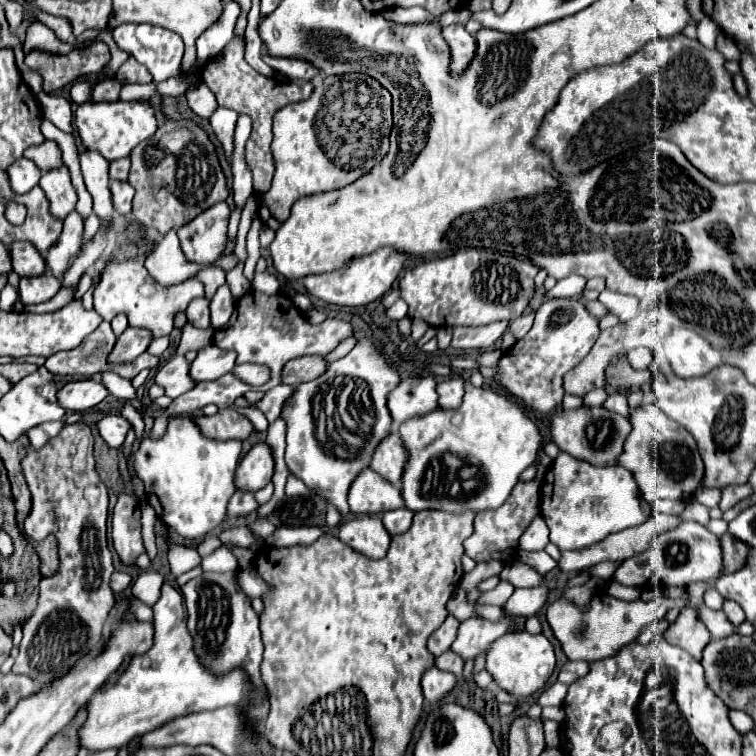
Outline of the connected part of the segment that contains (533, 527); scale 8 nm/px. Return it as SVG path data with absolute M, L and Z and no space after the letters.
M535 517L535 521L527 527L527 531L519 539L519 551L541 551L549 543L549 529L543 517Z

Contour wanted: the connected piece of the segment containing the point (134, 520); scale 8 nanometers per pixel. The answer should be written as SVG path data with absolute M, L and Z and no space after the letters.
M119 495L113 509L113 549L123 565L133 565L141 553L145 553L141 537L141 511L131 495Z

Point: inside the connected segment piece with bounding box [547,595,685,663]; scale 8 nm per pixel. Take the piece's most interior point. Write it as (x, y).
(611, 623)

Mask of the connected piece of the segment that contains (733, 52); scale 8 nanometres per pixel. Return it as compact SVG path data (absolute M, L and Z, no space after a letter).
M719 33L717 37L717 51L727 59L727 61L741 61L741 53L739 49L735 47L735 43L731 39L727 39L723 33Z

